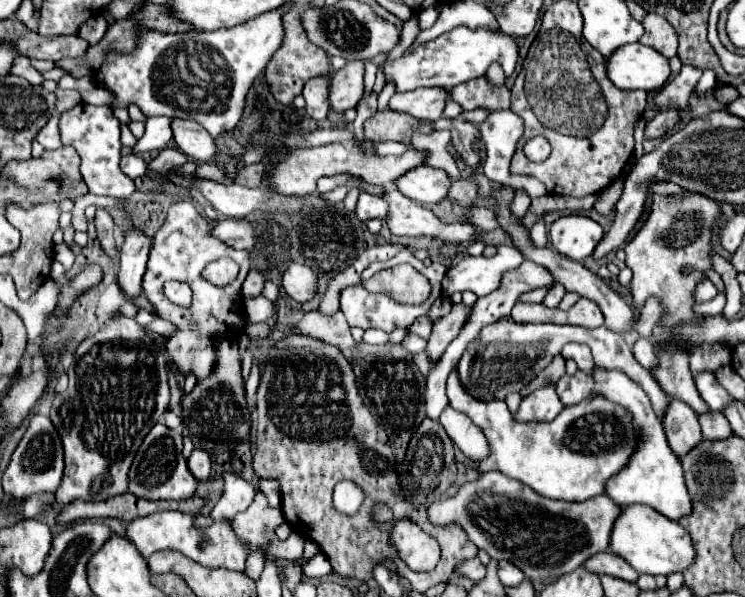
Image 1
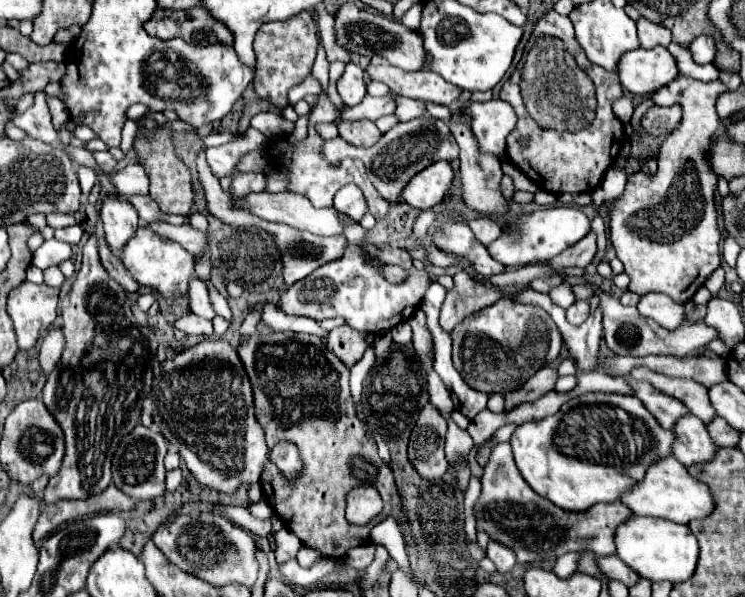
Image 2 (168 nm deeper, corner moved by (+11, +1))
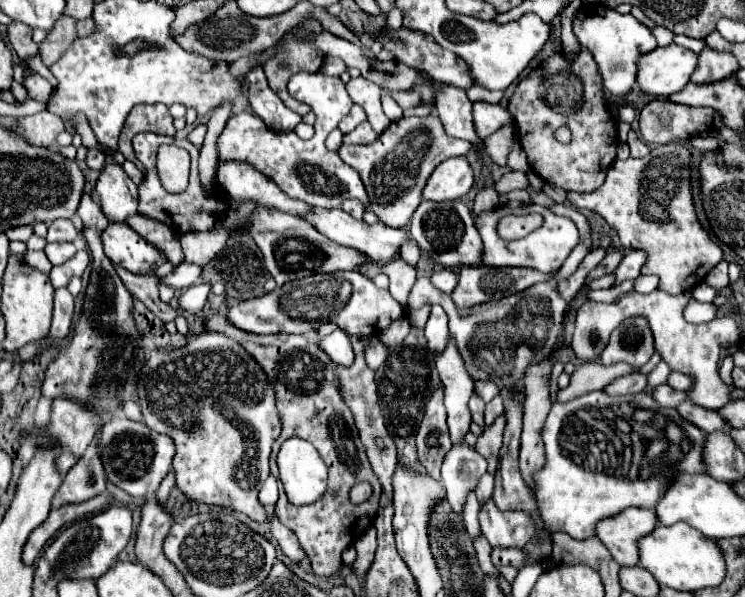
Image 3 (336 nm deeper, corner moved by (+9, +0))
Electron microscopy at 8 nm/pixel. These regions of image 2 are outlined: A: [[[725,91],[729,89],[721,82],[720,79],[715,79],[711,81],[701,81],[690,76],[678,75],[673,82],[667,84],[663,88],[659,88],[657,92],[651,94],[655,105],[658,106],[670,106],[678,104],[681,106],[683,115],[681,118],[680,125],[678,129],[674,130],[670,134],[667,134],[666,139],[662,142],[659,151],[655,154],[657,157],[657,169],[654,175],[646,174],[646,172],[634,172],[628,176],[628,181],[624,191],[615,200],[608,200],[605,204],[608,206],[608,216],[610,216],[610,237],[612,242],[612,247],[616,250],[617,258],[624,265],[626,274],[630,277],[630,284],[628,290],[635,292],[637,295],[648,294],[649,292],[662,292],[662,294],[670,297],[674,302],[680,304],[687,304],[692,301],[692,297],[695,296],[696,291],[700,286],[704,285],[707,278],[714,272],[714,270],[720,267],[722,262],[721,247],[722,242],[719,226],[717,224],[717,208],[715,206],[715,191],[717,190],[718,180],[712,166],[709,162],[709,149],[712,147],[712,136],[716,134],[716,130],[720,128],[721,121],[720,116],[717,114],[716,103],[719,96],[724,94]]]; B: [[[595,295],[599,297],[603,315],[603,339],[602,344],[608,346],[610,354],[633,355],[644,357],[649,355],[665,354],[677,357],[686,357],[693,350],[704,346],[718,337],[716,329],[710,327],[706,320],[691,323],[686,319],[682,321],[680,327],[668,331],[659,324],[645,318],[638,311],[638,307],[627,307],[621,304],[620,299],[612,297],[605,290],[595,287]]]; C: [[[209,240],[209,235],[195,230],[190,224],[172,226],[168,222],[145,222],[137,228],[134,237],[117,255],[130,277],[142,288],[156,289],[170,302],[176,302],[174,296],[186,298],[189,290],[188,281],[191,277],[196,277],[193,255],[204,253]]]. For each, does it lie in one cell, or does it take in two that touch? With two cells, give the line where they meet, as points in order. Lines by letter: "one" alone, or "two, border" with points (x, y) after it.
A: one
B: one
C: two, border (143, 224), (147, 229), (158, 235), (172, 239), (192, 255)

